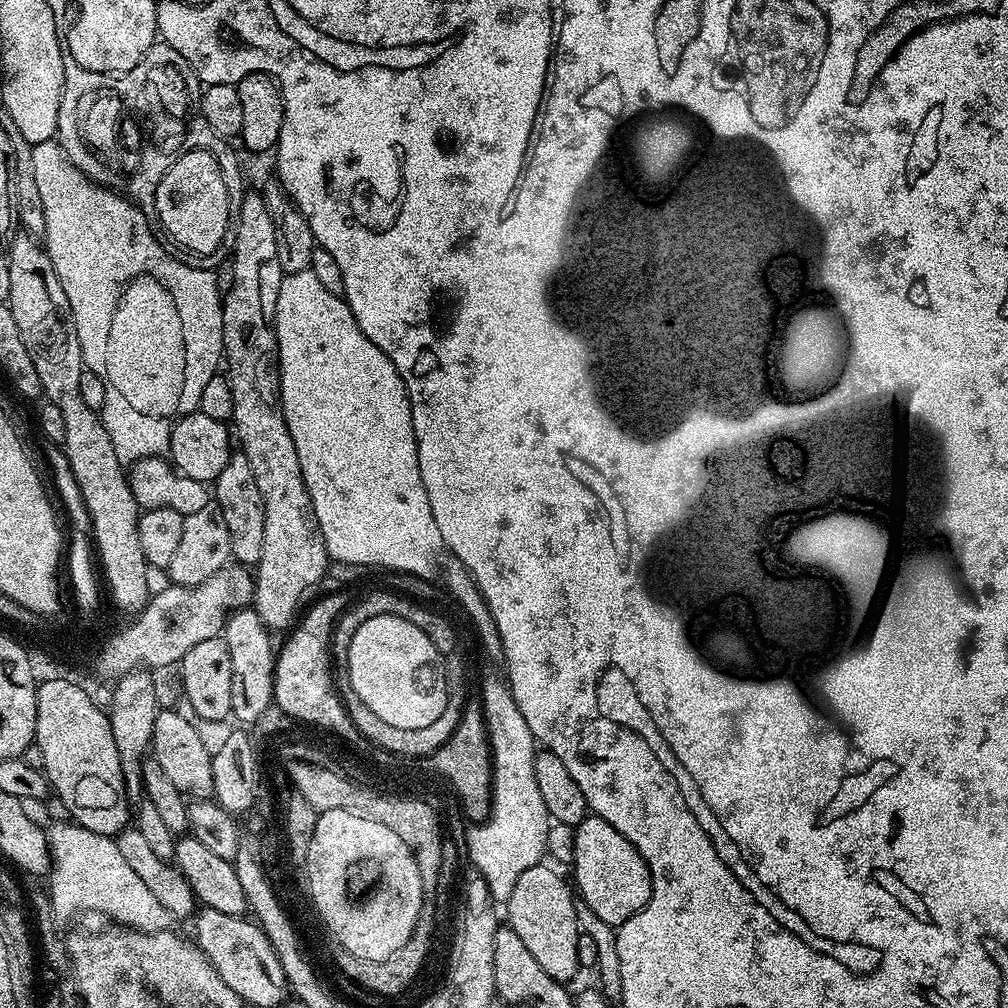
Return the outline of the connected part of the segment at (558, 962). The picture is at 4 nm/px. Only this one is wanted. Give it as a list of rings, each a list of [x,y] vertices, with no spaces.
[[[541,862],[530,866],[530,870],[522,873],[522,878],[514,882],[514,894],[506,901],[508,908],[507,927],[522,938],[526,950],[534,954],[534,959],[550,978],[561,982],[569,982],[581,971],[578,960],[578,938],[580,927],[576,917],[577,897],[574,888],[567,879],[563,880],[555,867],[547,868],[547,863]]]

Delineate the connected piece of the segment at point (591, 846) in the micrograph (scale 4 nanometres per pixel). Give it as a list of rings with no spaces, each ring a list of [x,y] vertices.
[[[589,815],[574,828],[574,858],[571,879],[579,899],[586,902],[602,922],[613,926],[625,924],[646,906],[652,893],[652,875],[642,854],[606,818]]]

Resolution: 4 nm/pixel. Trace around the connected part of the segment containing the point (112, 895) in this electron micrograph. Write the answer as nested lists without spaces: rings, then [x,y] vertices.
[[[52,822],[46,831],[50,853],[46,893],[57,917],[72,916],[75,912],[101,912],[109,921],[140,932],[163,932],[173,927],[173,917],[150,894],[142,878],[134,874],[126,858],[122,858],[113,837],[94,834],[94,830],[86,830],[75,822]]]

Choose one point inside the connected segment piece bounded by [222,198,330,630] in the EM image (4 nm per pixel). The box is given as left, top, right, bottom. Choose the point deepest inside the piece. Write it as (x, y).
(294, 557)

